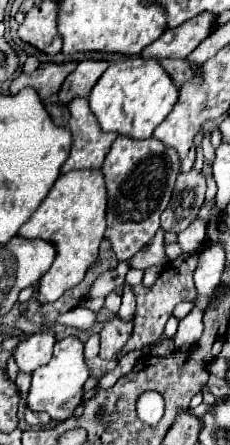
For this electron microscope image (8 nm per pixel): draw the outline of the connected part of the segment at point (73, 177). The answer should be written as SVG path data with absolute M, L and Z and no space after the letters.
M71 171L55 181L49 195L43 199L41 207L37 207L33 217L19 229L21 237L49 241L57 251L53 267L39 281L39 303L53 303L67 289L83 281L85 271L95 263L99 243L103 241L103 233L107 227L105 207L107 189L101 171Z

